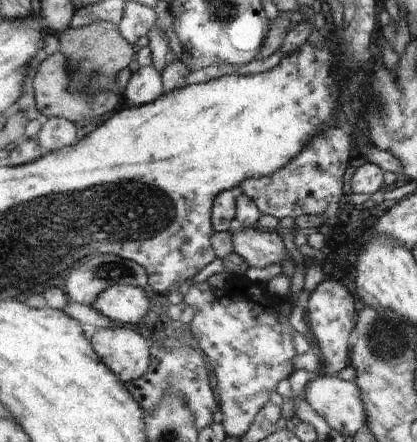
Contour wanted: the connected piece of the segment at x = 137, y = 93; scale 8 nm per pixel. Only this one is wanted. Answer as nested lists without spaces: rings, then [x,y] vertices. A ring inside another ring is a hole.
[[[142,66],[131,72],[125,88],[122,89],[124,98],[132,106],[150,103],[162,93],[164,91],[160,74],[152,66]]]

